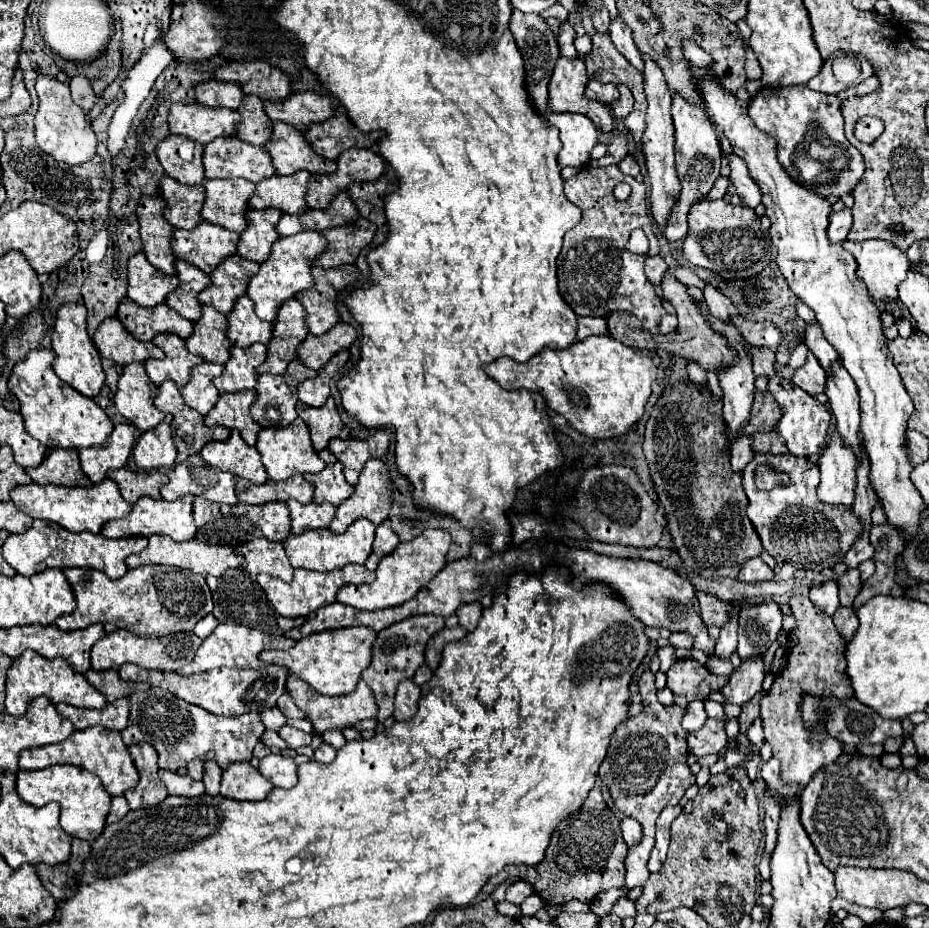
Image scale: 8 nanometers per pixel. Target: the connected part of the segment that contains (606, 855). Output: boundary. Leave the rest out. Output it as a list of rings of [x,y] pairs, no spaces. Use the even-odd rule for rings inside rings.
[[[593,788],[585,804],[569,814],[553,832],[551,844],[545,852],[545,862],[531,868],[531,886],[545,904],[563,906],[569,900],[591,904],[597,894],[621,888],[625,882],[627,844],[621,838],[619,820],[607,808],[601,788]]]

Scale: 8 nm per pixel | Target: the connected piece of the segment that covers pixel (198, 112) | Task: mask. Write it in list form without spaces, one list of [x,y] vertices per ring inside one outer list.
[[[175,102],[169,108],[169,130],[171,134],[183,134],[199,144],[207,144],[217,136],[233,136],[237,118],[237,110],[207,108],[197,102]]]

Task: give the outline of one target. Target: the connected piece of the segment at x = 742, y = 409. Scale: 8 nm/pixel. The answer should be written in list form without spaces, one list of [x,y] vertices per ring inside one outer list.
[[[731,344],[739,352],[737,366],[719,374],[723,396],[723,420],[727,424],[729,436],[737,436],[737,430],[749,424],[749,414],[755,396],[755,374],[751,370],[751,360],[741,344]]]

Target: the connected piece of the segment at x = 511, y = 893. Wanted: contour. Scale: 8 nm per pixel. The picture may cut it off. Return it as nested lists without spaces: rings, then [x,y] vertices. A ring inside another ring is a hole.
[[[515,882],[515,884],[511,884],[511,886],[507,888],[505,900],[519,906],[529,894],[533,894],[533,888],[529,886],[529,882]]]

